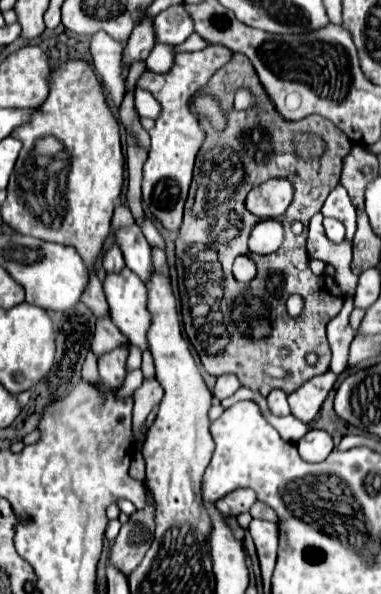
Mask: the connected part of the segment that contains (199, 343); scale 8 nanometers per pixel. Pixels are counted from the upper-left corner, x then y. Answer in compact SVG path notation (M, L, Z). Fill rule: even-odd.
M233 54L233 60L215 72L203 88L203 94L215 98L225 110L227 128L215 130L203 122L207 138L197 154L183 224L175 240L183 326L209 374L235 374L243 386L259 390L263 396L275 388L289 394L309 378L329 370L331 350L325 338L325 326L343 306L343 294L335 280L329 276L315 276L309 270L309 256L305 248L307 232L295 236L291 232L291 222L301 220L307 230L311 216L321 210L321 204L337 186L343 160L351 152L353 144L331 120L323 116L311 114L299 122L289 122L279 116L263 90L253 64L243 54ZM237 88L249 88L257 100L257 108L241 112L233 110ZM297 132L317 132L325 138L327 152L321 160L303 162L295 154L293 134ZM277 176L293 182L295 198L281 216L281 224L285 228L283 244L277 252L259 256L247 250L247 238L259 218L247 212L245 196L255 184ZM241 254L251 256L259 264L259 272L249 284L239 284L231 274L231 264ZM291 294L299 294L303 298L303 312L297 318L289 316L285 306ZM281 346L289 350L287 356L281 356ZM309 352L317 354L315 366L309 366L305 360ZM265 364L283 366L289 376L269 378L263 374Z

